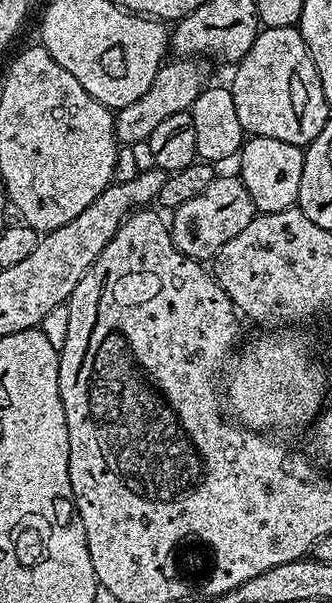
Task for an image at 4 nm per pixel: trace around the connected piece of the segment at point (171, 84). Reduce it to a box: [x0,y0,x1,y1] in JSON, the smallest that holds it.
[114,57,208,145]

